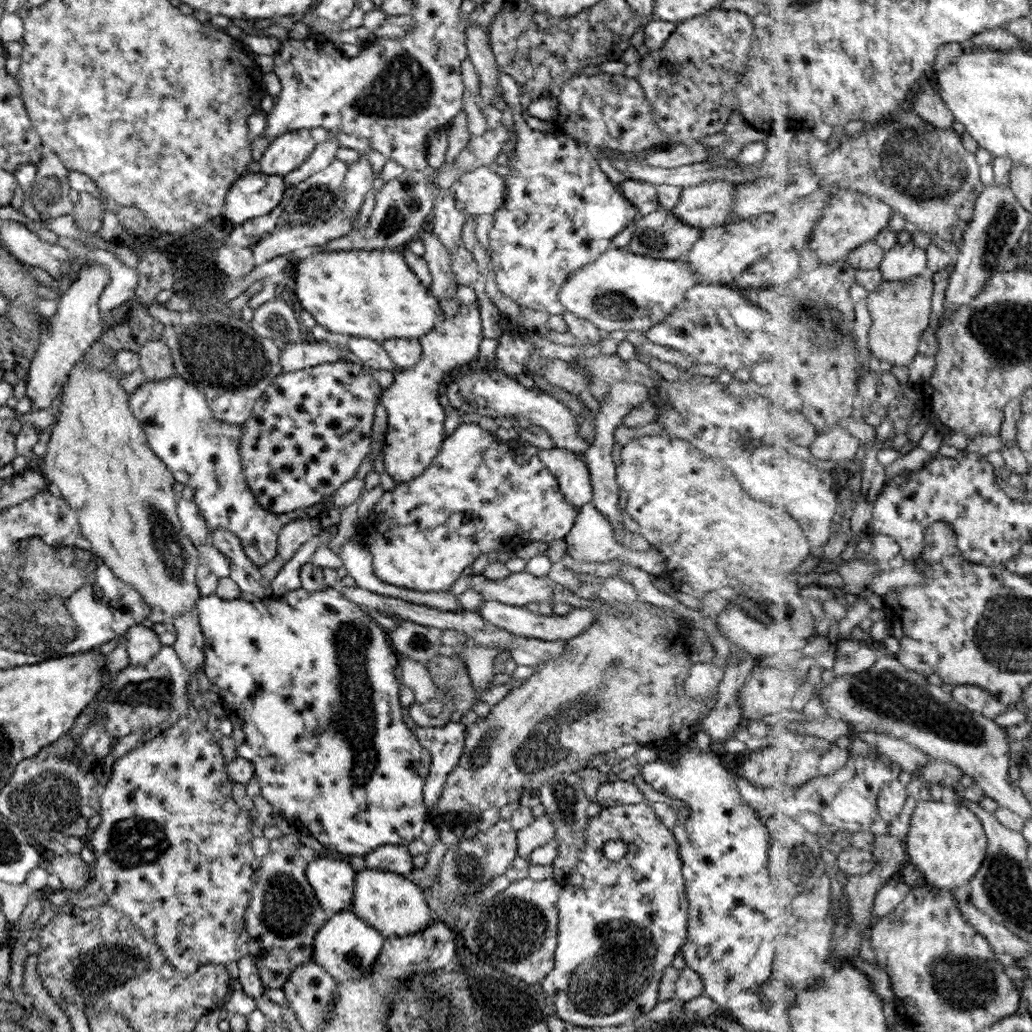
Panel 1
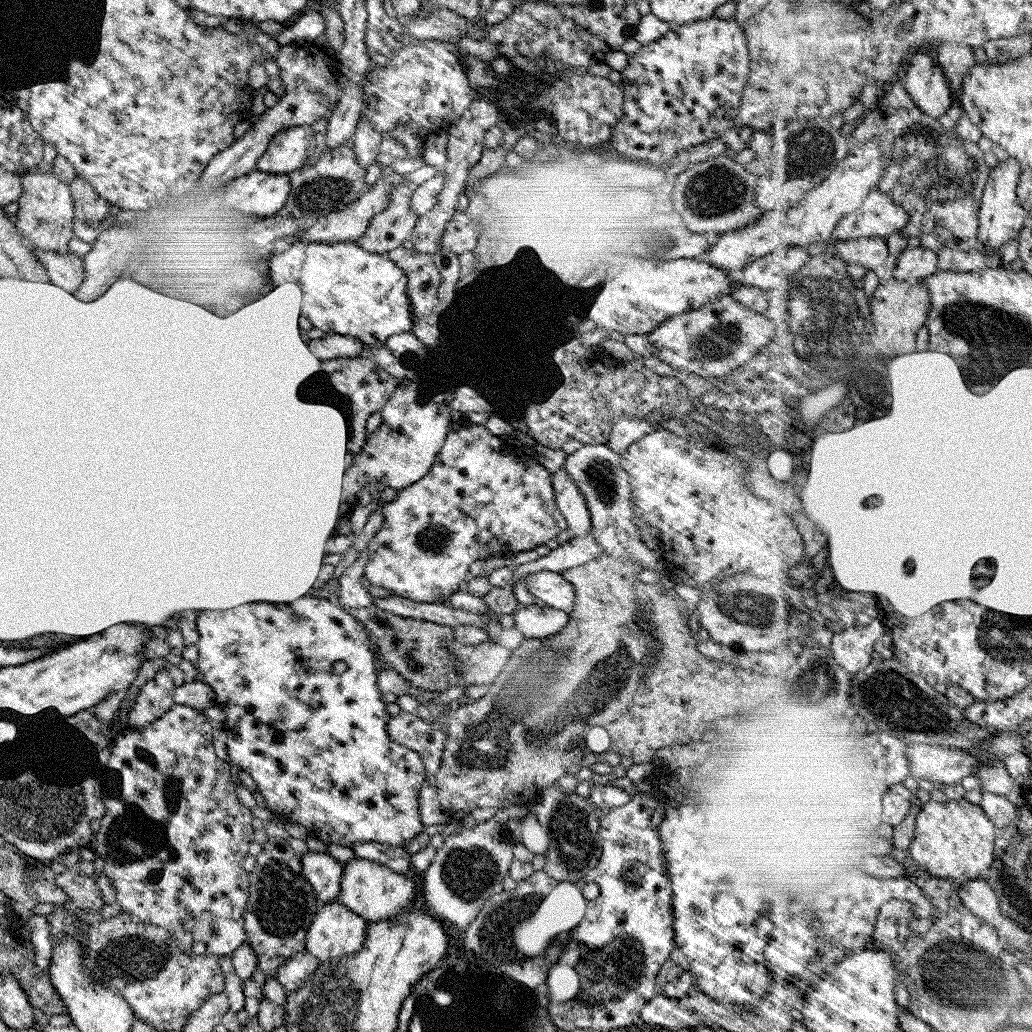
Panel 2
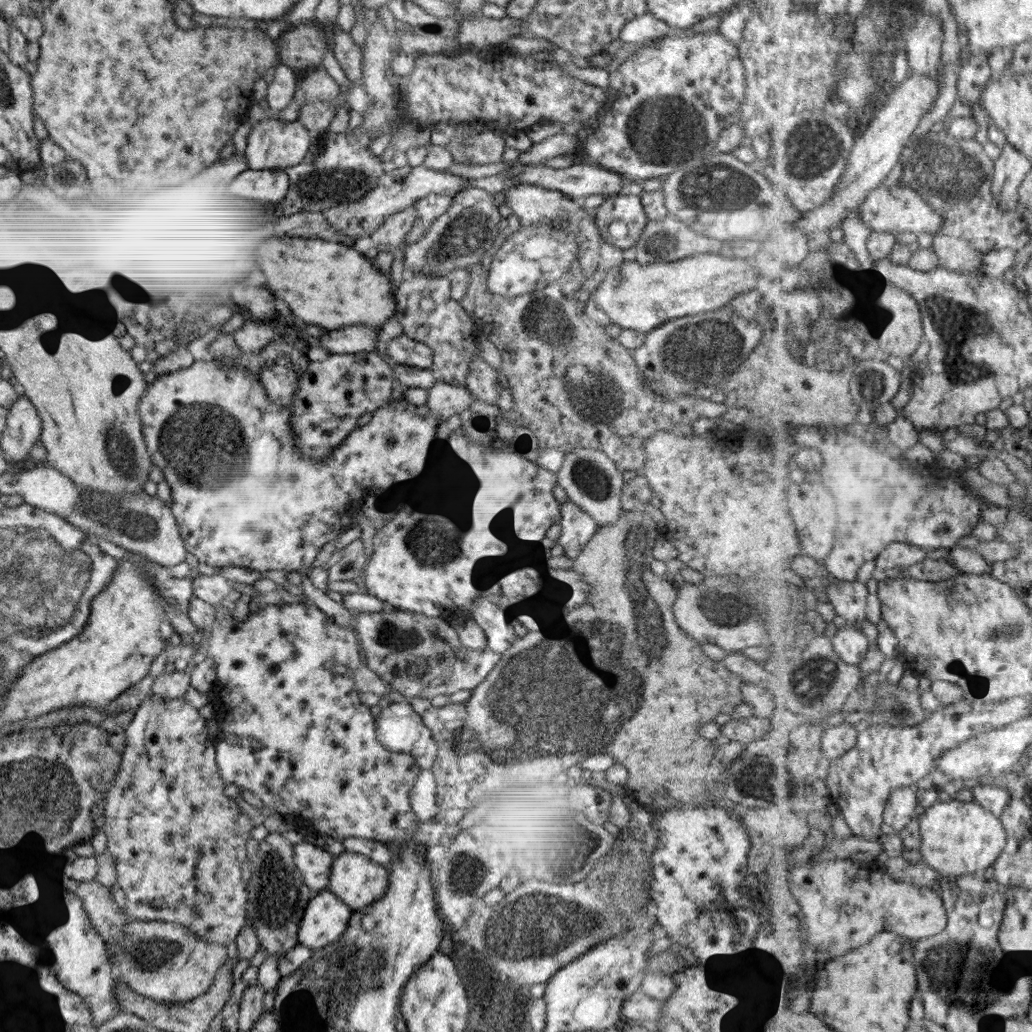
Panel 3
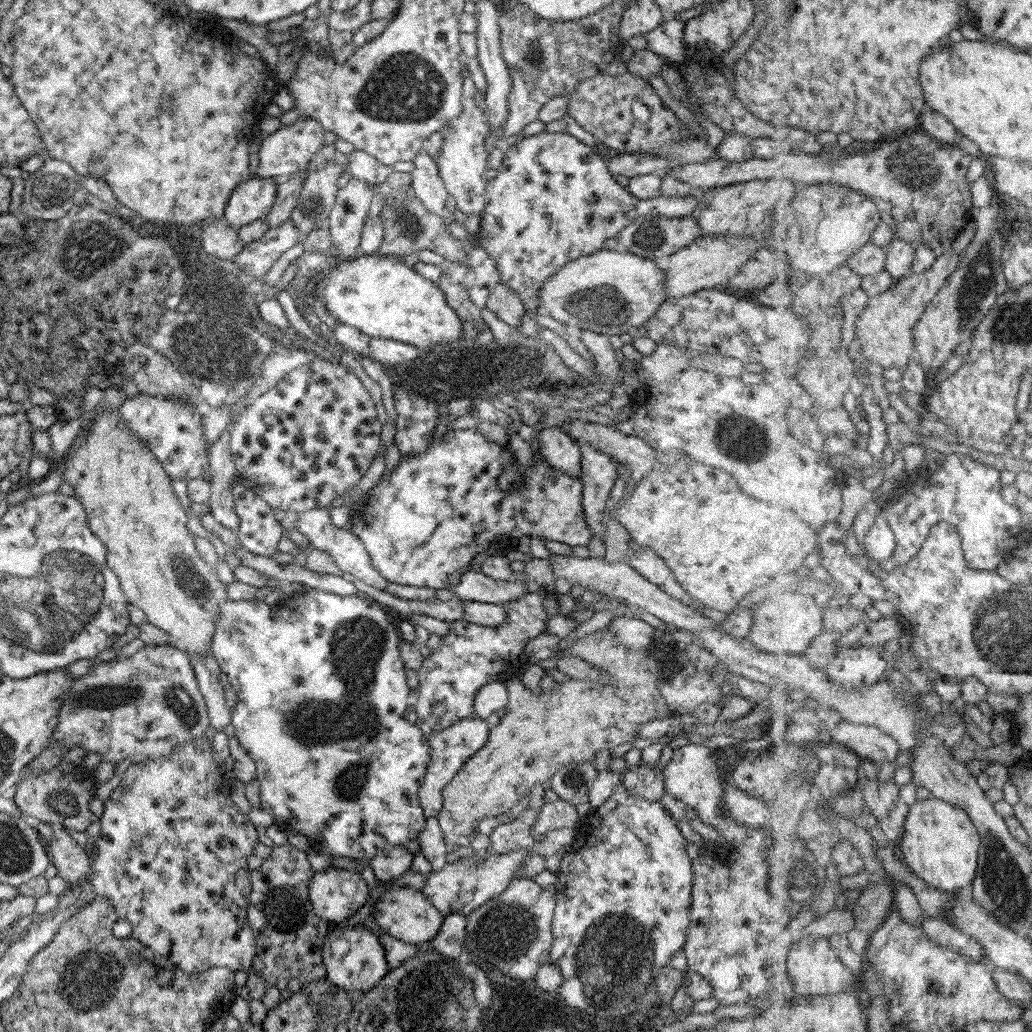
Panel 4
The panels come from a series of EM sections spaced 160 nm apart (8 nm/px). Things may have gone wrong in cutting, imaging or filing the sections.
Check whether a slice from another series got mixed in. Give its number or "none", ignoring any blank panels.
none

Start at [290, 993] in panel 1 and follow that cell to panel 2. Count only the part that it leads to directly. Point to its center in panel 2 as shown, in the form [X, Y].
[292, 975]

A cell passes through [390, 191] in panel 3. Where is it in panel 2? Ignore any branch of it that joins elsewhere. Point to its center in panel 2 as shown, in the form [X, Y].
[349, 224]

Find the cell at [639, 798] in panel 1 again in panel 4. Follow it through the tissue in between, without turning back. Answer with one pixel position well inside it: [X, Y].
[643, 781]

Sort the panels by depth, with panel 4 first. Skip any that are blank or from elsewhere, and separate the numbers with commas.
4, 1, 2, 3

